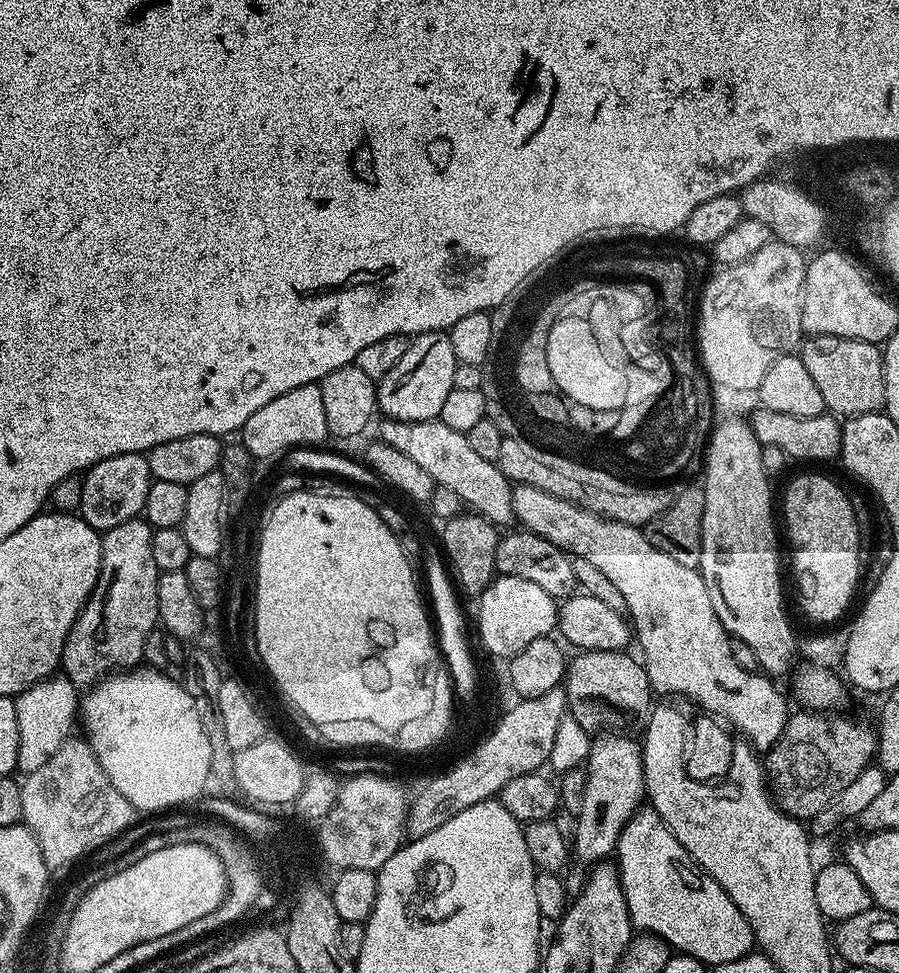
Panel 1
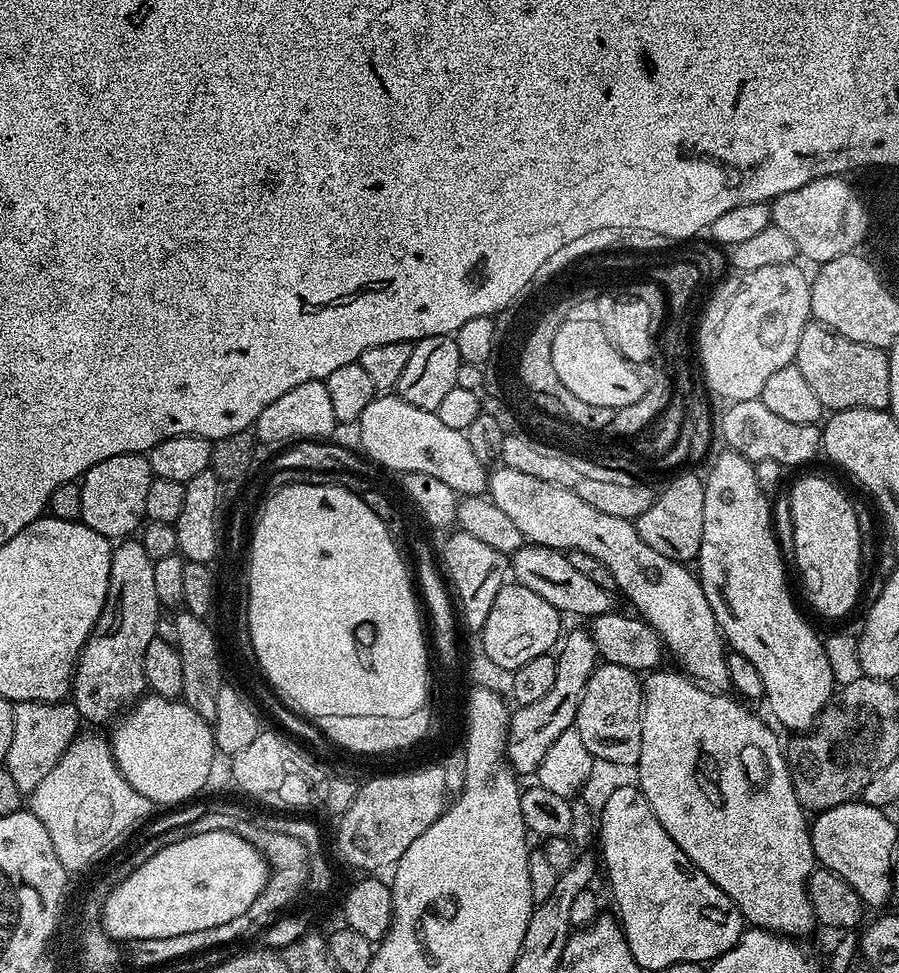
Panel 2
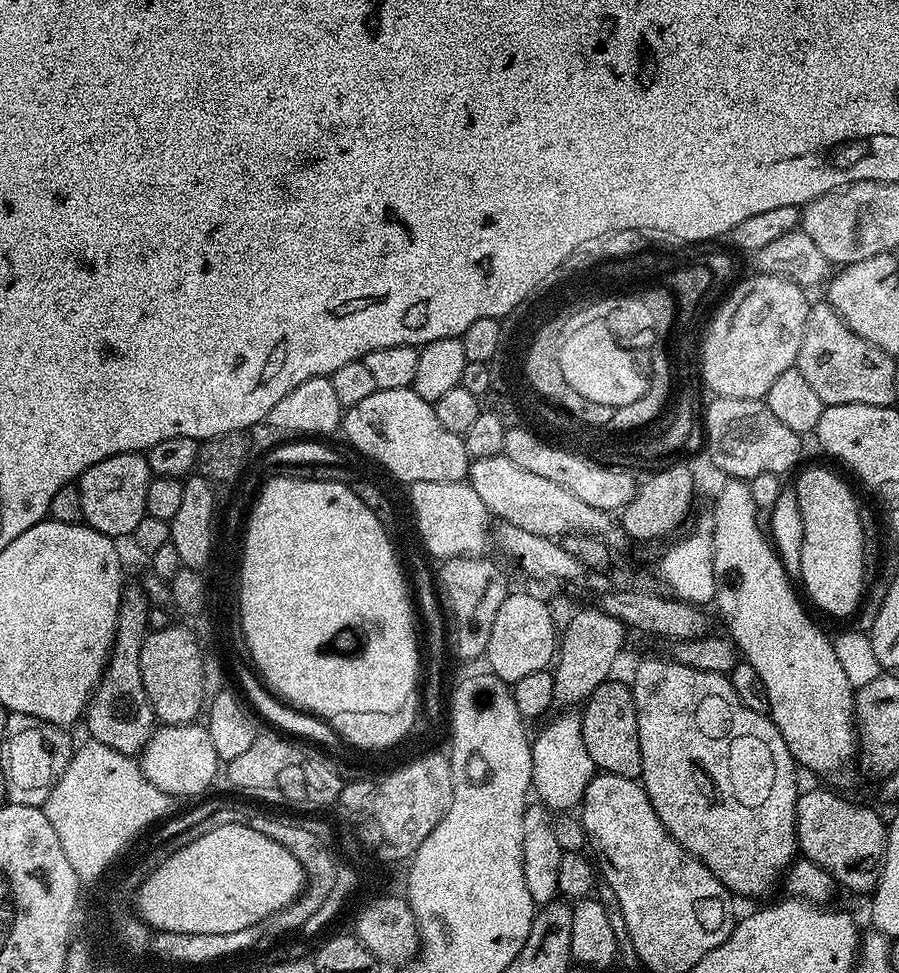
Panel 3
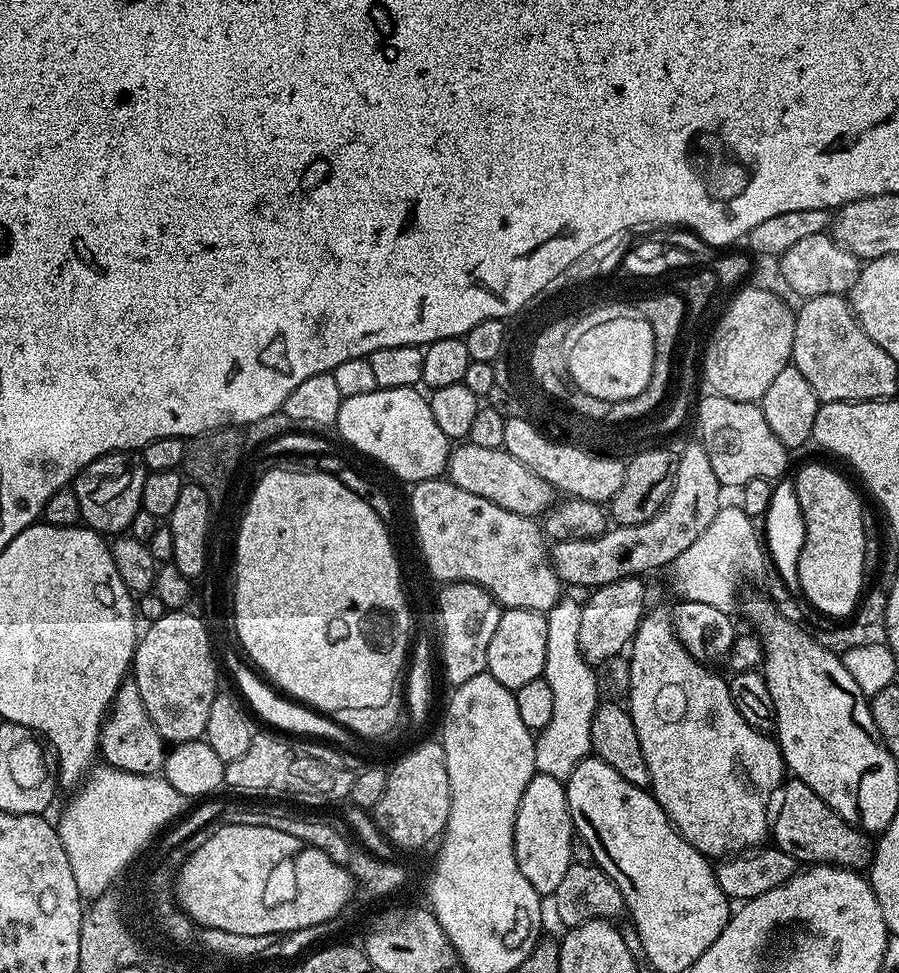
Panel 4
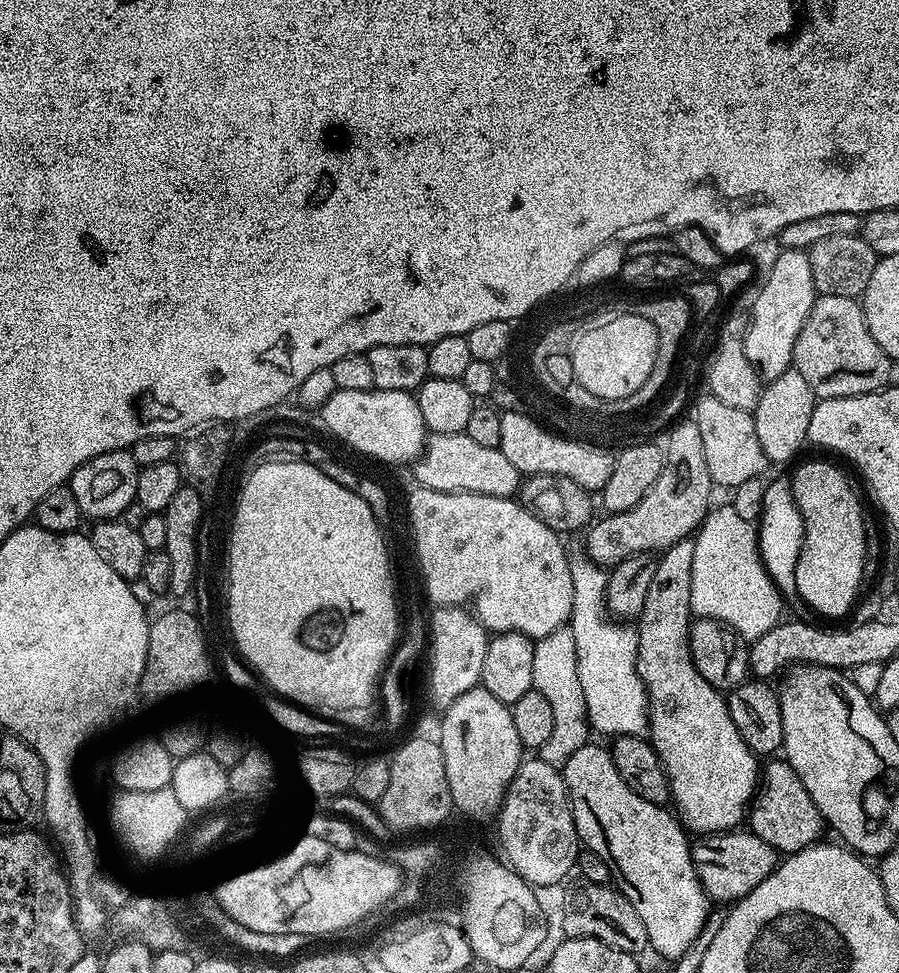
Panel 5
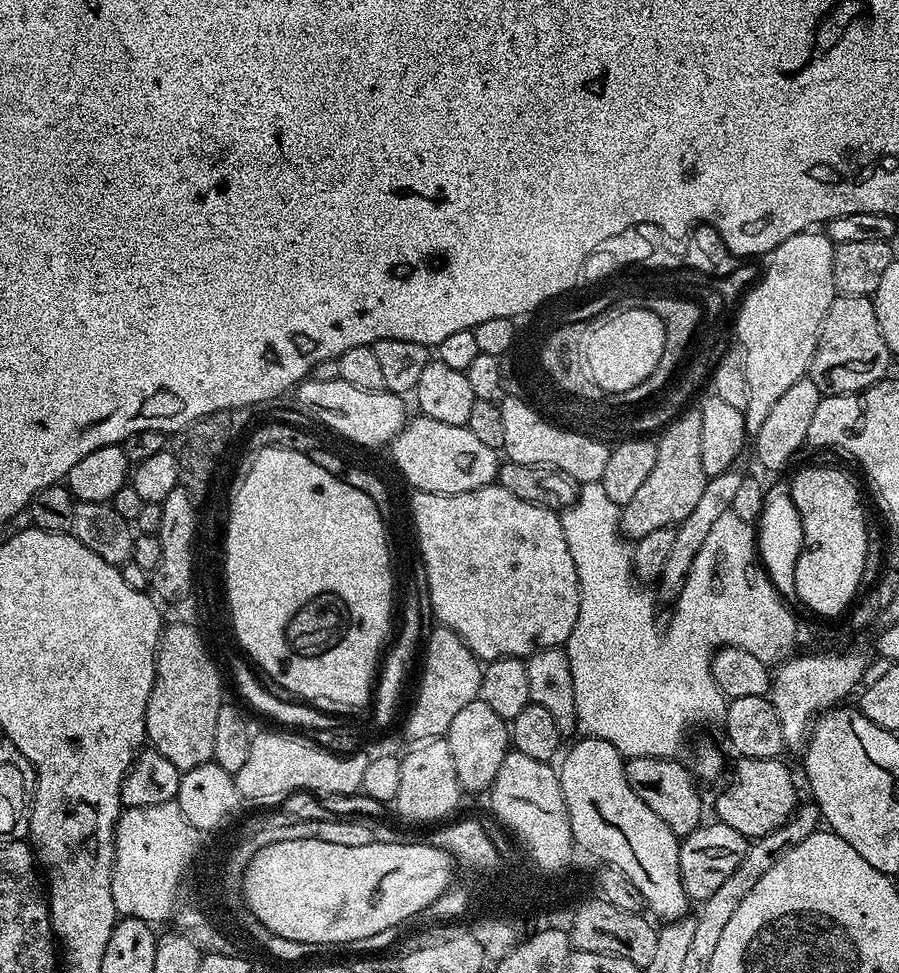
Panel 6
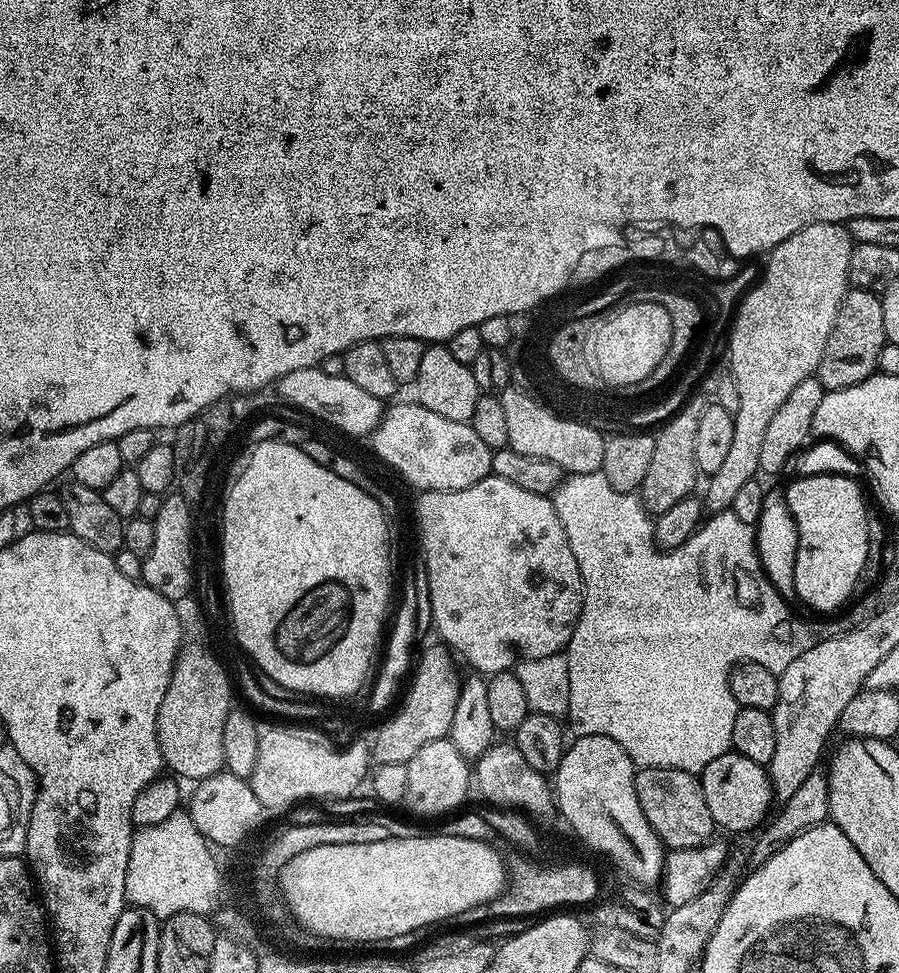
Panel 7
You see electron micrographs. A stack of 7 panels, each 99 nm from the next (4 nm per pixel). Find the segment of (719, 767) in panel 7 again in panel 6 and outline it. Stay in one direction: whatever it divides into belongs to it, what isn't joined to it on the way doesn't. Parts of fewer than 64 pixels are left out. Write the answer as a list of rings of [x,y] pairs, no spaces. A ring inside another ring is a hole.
[[[758,758],[737,759],[736,769],[732,772],[732,784],[728,784],[716,796],[716,816],[719,823],[738,830],[738,834],[755,838],[765,836],[786,823],[798,807],[796,784],[792,781],[792,772],[783,764],[783,759],[759,760]]]

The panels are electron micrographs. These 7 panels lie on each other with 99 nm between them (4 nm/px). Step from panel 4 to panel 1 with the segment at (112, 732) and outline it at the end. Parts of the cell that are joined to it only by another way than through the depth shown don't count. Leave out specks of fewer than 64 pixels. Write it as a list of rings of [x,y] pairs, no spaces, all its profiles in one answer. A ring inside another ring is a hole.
[[[143,518],[122,522],[102,536],[102,566],[98,570],[98,582],[88,595],[88,601],[82,606],[74,626],[64,643],[60,668],[78,690],[91,689],[105,676],[117,670],[131,670],[143,661],[146,638],[157,631],[160,615],[158,614],[158,578],[161,572],[154,566],[152,549],[153,527]]]

